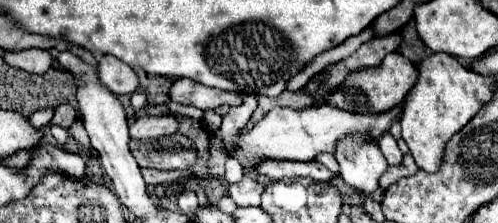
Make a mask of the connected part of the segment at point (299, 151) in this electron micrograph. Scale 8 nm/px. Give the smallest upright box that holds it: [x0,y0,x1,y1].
[233,103,401,169]

